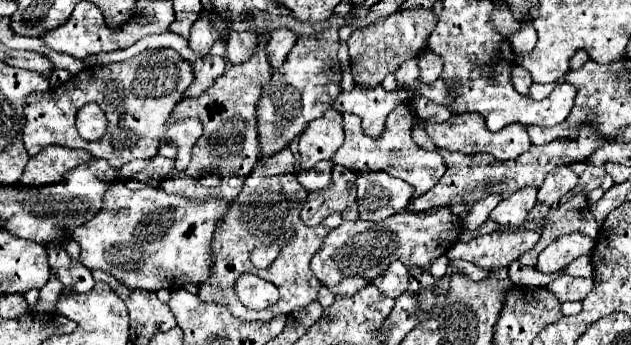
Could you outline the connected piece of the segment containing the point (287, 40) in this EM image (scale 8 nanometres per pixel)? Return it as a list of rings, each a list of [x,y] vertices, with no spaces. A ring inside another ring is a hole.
[[[278,29],[276,33],[272,33],[266,45],[266,55],[268,55],[268,63],[272,71],[276,71],[286,61],[286,55],[294,47],[294,43],[296,43],[296,37],[292,37],[288,29]]]

